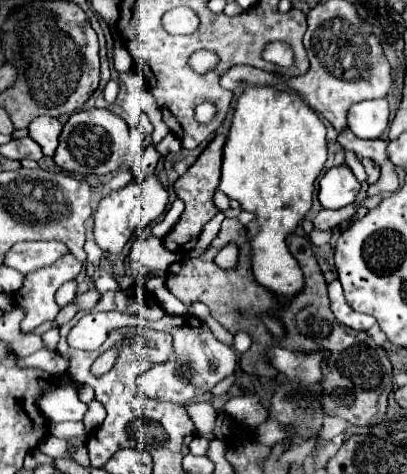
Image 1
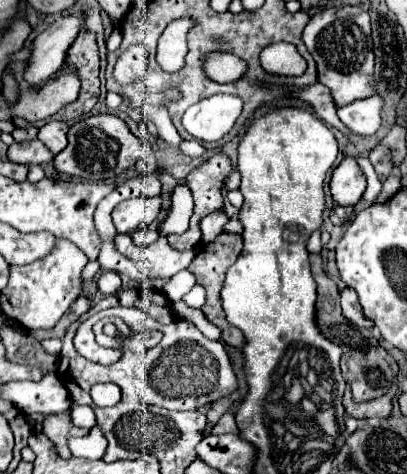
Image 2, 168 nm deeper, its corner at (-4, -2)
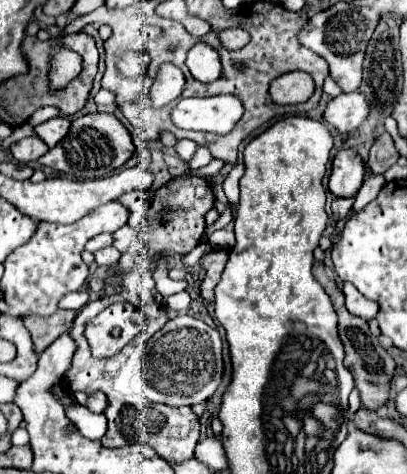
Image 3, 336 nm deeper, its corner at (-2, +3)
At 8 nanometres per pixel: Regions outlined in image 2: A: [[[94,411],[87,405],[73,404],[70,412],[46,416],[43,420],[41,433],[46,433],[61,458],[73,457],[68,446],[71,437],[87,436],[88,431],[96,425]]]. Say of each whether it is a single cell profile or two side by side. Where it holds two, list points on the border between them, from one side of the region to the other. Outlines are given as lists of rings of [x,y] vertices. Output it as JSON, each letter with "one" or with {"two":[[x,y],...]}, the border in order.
{"A":{"two":[[70,412],[71,421],[75,425],[85,427],[88,430]]}}

